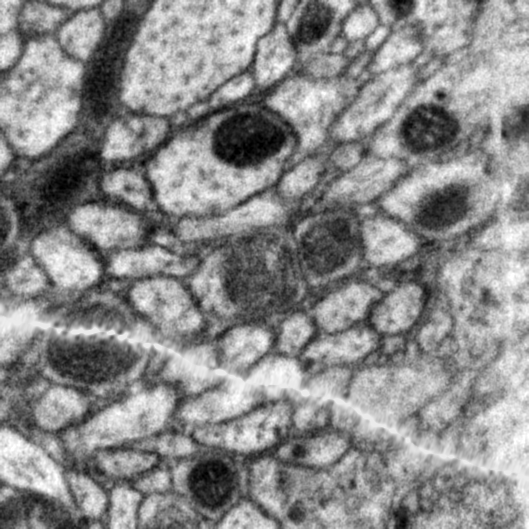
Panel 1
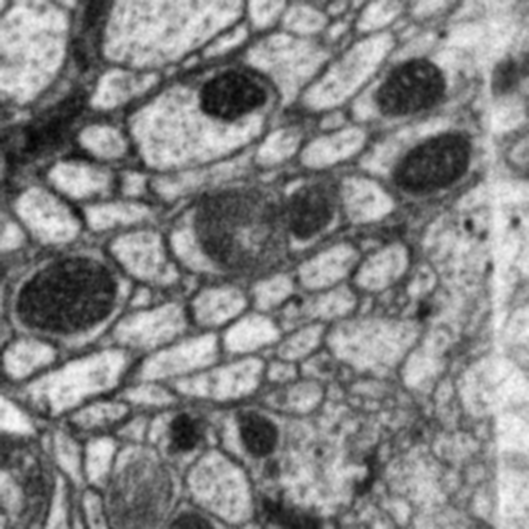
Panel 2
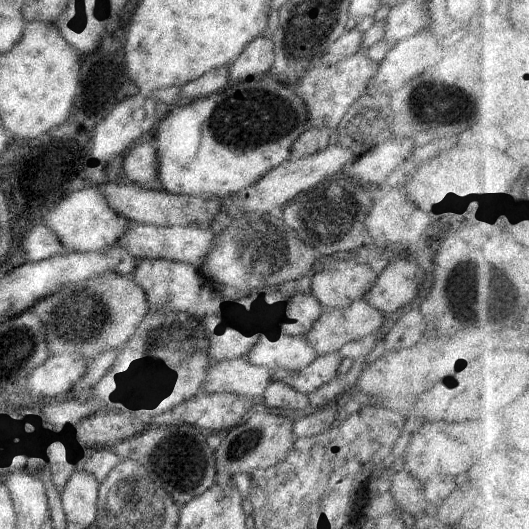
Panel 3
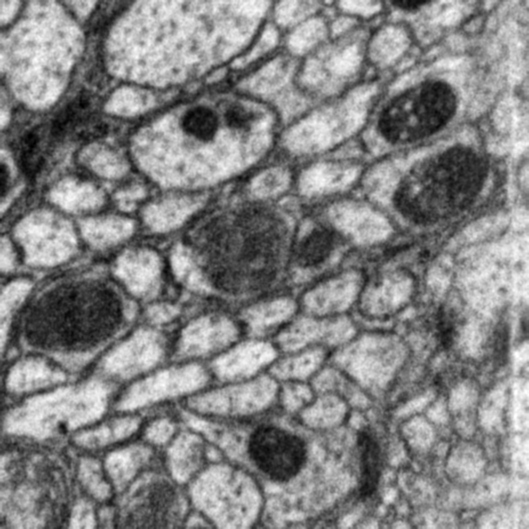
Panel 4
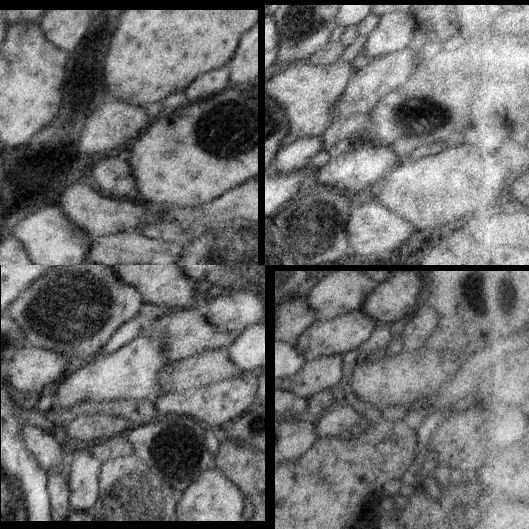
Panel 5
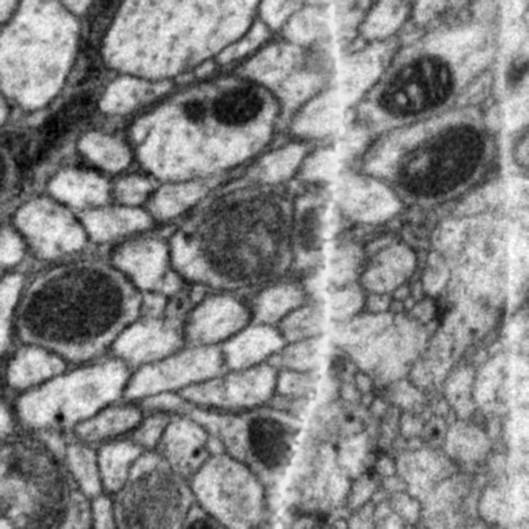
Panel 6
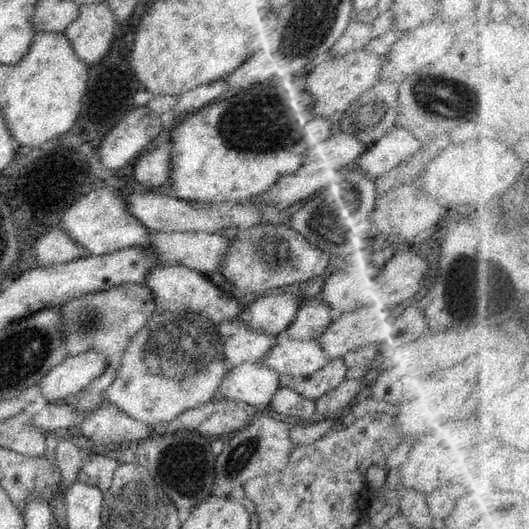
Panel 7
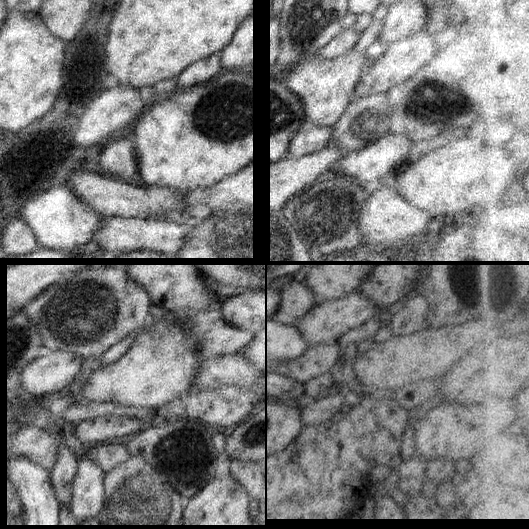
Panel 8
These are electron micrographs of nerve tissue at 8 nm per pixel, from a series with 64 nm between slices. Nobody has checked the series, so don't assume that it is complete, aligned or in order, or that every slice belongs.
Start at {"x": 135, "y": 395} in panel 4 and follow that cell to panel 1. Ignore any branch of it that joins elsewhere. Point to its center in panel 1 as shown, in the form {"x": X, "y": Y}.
{"x": 233, "y": 400}

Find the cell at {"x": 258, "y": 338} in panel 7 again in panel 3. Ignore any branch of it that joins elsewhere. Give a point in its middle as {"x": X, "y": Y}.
{"x": 226, "y": 342}

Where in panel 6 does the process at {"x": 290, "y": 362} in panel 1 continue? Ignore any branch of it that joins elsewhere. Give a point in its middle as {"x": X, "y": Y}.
{"x": 255, "y": 342}

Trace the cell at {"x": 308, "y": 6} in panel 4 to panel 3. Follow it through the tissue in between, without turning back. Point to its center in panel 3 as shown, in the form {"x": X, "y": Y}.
{"x": 257, "y": 59}

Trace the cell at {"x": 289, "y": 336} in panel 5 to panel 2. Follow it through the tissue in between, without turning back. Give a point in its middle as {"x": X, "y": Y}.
{"x": 268, "y": 295}

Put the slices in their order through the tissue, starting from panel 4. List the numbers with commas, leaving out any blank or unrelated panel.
4, 6, 2, 1, 5, 8, 3, 7

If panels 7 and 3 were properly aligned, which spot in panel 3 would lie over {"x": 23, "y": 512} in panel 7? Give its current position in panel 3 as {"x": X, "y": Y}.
{"x": 20, "y": 506}

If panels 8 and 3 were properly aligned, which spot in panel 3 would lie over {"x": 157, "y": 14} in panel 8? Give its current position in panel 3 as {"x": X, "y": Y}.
{"x": 169, "y": 21}

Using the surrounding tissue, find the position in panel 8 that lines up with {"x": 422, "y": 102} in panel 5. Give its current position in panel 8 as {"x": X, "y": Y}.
{"x": 427, "y": 93}

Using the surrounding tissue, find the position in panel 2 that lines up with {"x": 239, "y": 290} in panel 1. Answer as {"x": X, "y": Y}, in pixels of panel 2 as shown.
{"x": 227, "y": 245}

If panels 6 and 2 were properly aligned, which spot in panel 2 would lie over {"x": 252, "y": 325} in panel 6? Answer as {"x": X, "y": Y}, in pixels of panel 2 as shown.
{"x": 240, "y": 316}

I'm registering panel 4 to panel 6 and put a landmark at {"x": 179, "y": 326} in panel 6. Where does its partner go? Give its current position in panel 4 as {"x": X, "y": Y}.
{"x": 184, "y": 336}

